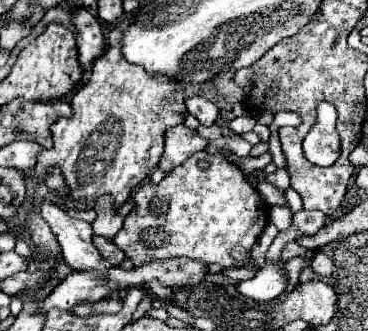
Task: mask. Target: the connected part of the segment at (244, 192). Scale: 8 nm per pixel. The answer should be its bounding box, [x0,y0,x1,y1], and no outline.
[114,152,268,268]

